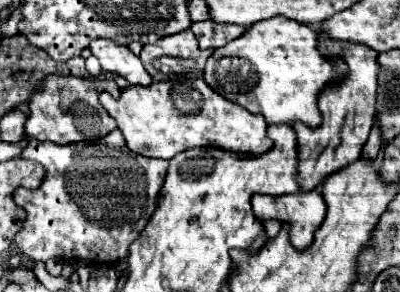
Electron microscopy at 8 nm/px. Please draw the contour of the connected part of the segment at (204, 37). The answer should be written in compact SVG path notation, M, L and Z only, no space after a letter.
M193 22L193 34L199 40L199 48L219 48L227 42L239 38L245 32L245 26L223 26L219 22Z

